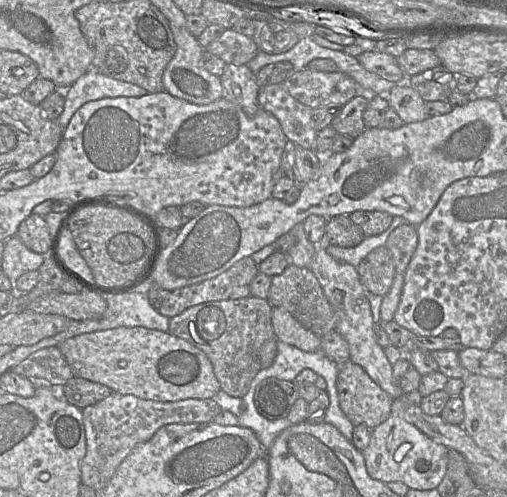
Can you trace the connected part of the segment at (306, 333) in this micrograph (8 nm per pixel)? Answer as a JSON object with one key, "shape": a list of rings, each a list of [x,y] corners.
{"shape":[[[273,307],[271,320],[277,340],[304,352],[320,351],[321,337],[304,327],[286,310]]]}

